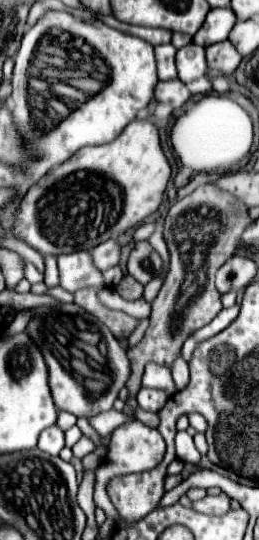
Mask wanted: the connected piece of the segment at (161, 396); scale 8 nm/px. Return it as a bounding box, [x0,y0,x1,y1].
[137,389,169,413]

